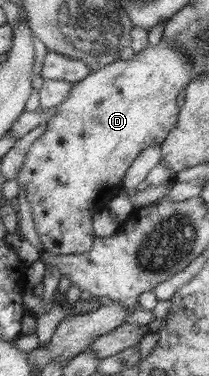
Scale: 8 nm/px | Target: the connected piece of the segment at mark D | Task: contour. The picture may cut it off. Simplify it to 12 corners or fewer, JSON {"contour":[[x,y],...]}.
{"contour":[[165,40],[72,84],[24,154],[44,251],[93,215],[179,115],[192,63]]}

